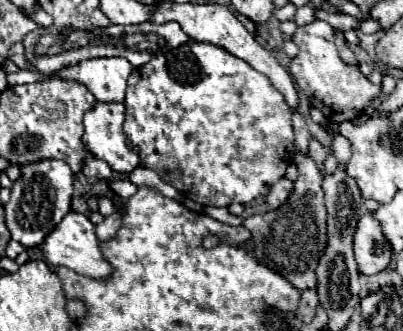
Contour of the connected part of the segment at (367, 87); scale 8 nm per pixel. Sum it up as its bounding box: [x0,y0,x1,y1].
[288,21,382,123]

